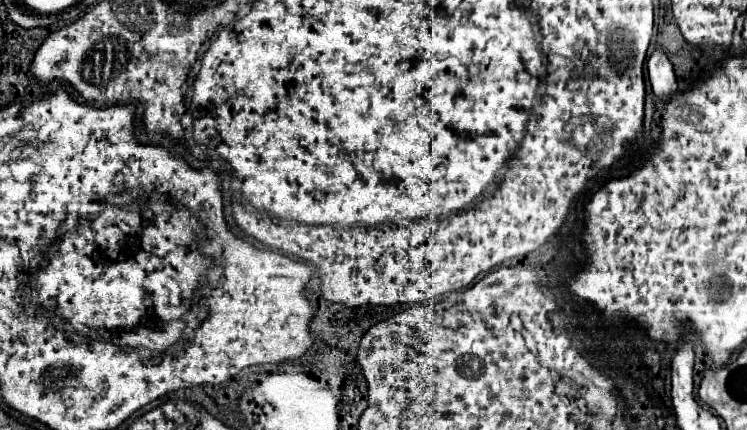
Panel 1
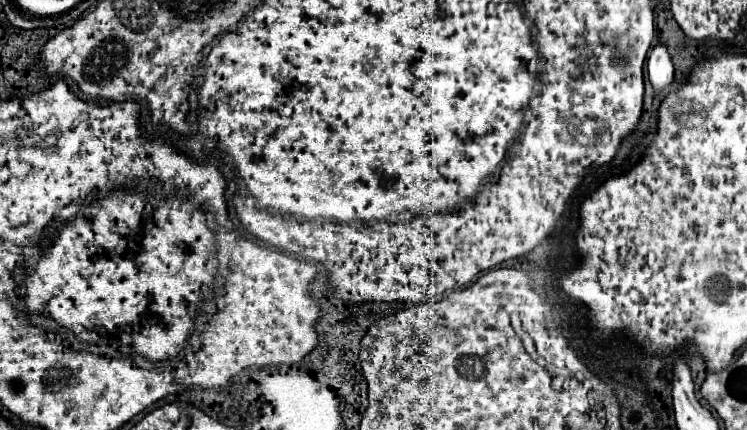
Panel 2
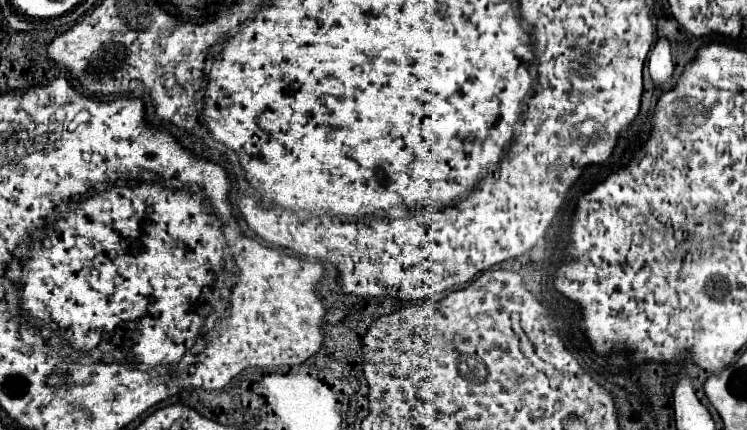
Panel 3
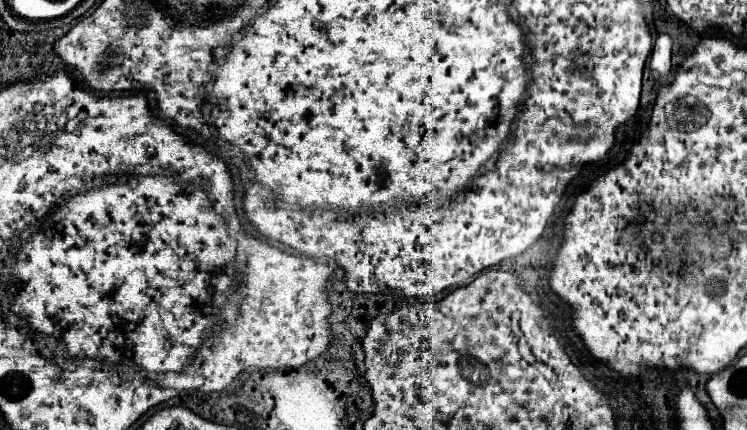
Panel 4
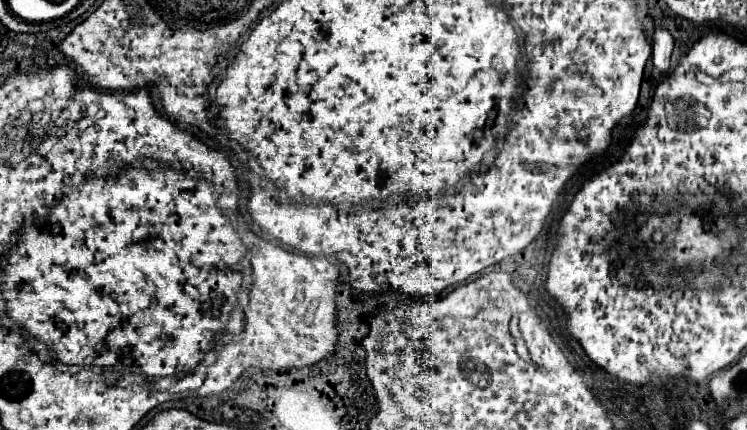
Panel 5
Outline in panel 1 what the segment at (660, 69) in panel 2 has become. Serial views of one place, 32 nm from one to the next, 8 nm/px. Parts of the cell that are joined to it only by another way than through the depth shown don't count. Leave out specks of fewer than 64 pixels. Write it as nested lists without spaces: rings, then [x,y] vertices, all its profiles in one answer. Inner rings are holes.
[[[654,50],[648,58],[648,80],[652,84],[656,98],[660,98],[662,102],[666,102],[668,96],[676,94],[674,68],[664,50]]]

